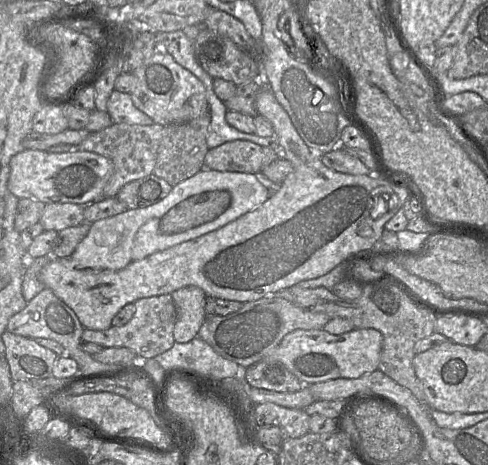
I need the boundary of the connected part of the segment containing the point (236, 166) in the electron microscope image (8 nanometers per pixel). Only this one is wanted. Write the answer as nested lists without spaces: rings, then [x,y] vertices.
[[[234,140],[209,149],[204,167],[217,171],[258,174],[279,158],[278,149],[247,140]]]

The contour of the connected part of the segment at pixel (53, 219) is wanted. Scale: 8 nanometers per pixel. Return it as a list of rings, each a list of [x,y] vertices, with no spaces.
[[[73,203],[46,204],[39,222],[44,230],[61,231],[78,226],[84,222],[84,208],[85,206]]]

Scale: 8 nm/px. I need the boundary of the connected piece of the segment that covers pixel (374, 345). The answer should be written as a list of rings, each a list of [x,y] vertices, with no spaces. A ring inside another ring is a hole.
[[[297,329],[288,333],[262,360],[280,362],[304,385],[312,385],[338,378],[356,379],[377,370],[382,344],[383,335],[376,329],[354,329],[341,335],[323,329]]]

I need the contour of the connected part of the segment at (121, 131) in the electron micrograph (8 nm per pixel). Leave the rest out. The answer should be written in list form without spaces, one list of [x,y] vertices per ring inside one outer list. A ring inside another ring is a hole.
[[[114,123],[98,132],[90,133],[78,146],[77,150],[100,154],[112,161],[114,172],[106,184],[101,198],[116,197],[119,190],[127,183],[153,173],[157,152],[163,137],[164,126],[132,125]]]

